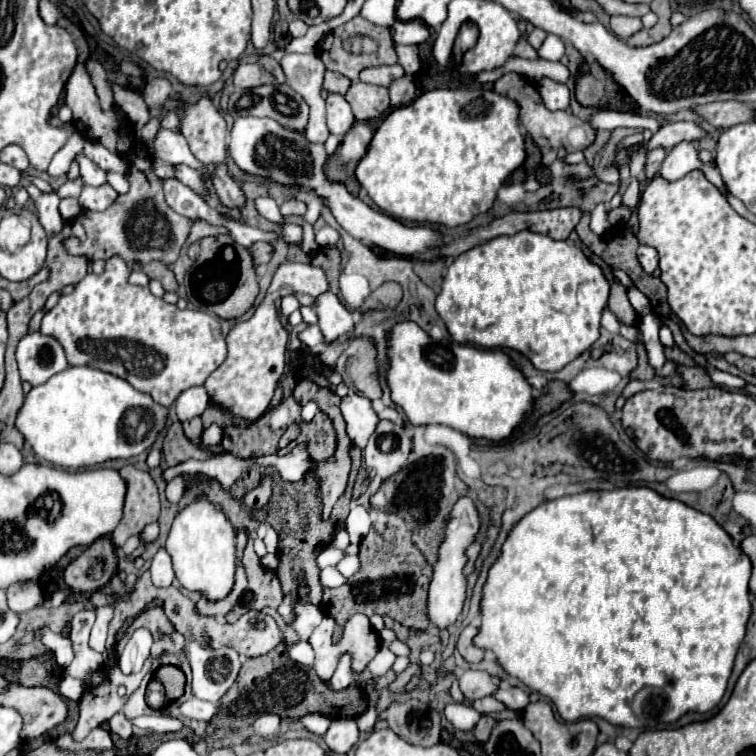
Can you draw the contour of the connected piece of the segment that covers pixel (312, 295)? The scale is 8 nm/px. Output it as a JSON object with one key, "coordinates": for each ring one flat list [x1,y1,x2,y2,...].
{"coordinates":[[283,263,273,277,271,287,273,285,277,299,285,295,295,295,299,303,307,307,315,307,317,297,329,289,323,269,307,263]]}

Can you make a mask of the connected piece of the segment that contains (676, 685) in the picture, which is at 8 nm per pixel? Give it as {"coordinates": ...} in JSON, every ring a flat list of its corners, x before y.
{"coordinates":[[647,487,565,495,541,503,537,509,527,513,509,533,501,549,501,555,491,567,487,583,483,587,483,601,481,601,483,623,473,643,481,649,493,651,501,667,511,677,517,677,529,689,539,691,541,695,549,698,557,713,565,721,601,717,613,725,639,727,641,723,631,711,631,701,639,689,651,685,663,689,669,695,671,723,675,723,677,719,681,719,685,713,691,711,709,713,723,699,737,649,745,637,747,621,751,617,749,577,751,577,751,559,737,545,733,545,733,539,725,533,725,529,711,515,705,515,681,501,665,499]]}

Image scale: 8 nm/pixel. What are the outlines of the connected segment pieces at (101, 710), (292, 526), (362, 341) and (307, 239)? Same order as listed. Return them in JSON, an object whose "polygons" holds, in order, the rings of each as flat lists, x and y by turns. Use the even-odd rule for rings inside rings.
{"polygons":[[[151,661,145,663,145,667,141,669,139,675,123,675,119,667,105,667,107,671,107,679,97,685,97,687,87,687,81,701,79,701,79,723,73,731,73,739,79,741,83,739,93,727,99,727,101,723,109,721,109,717,113,717,123,703,127,701,127,697,139,687,139,681,143,679,143,675,151,673],[125,685,127,687,127,697,119,697,117,695,117,687]],[[353,447,351,451,351,459,353,459,353,467,349,473,349,481,347,481,347,491,341,495,341,505,337,505,333,509,333,517,329,519,329,523,325,523,321,519,321,497,319,497,319,479,313,471,309,471,301,481,297,483,289,483,283,481,279,477,279,473,275,469,273,471,273,495,271,501,267,503,265,509,253,511,253,515,259,521,269,523,277,533,279,533,279,567,277,567,277,577,281,581,283,593,285,595,293,595,301,601,311,601,315,605,321,603,321,583,319,583,319,565,317,565,317,555,323,547,327,547,331,543,331,539,337,535,337,531,345,529,345,519,347,519,347,505,343,505,343,499,351,499,351,491,353,491,353,481,355,475,361,467,361,451,357,447]],[[371,337,353,339,347,351,339,357,335,371,339,371,347,385,353,385,361,395,369,399,381,397,379,385,379,367,377,367,377,349],[347,369,347,375,343,371]],[[287,217,287,221,289,223,299,223,301,227,303,227,303,243,301,243,301,251,311,259,315,253,317,253,317,249,319,249,319,245,317,245,317,241,315,241,315,231,313,231,313,227,309,225,309,223,305,223,301,217]]]}

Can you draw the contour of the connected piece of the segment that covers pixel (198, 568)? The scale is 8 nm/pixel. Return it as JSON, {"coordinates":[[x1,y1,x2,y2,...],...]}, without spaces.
{"coordinates":[[207,493,195,495,195,499,177,513,165,549,171,555,173,571,185,589,201,591,215,601,231,591,235,581,235,529,225,511,219,511,213,501,209,501]]}

